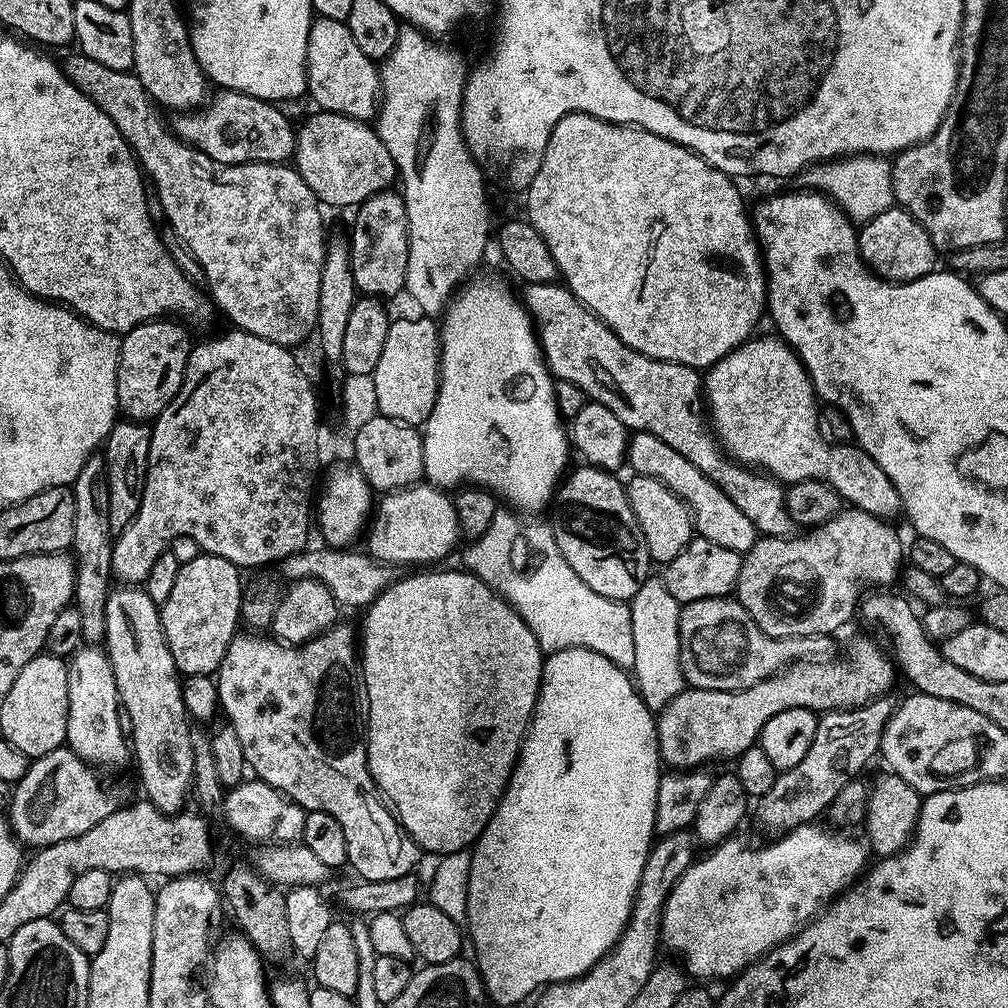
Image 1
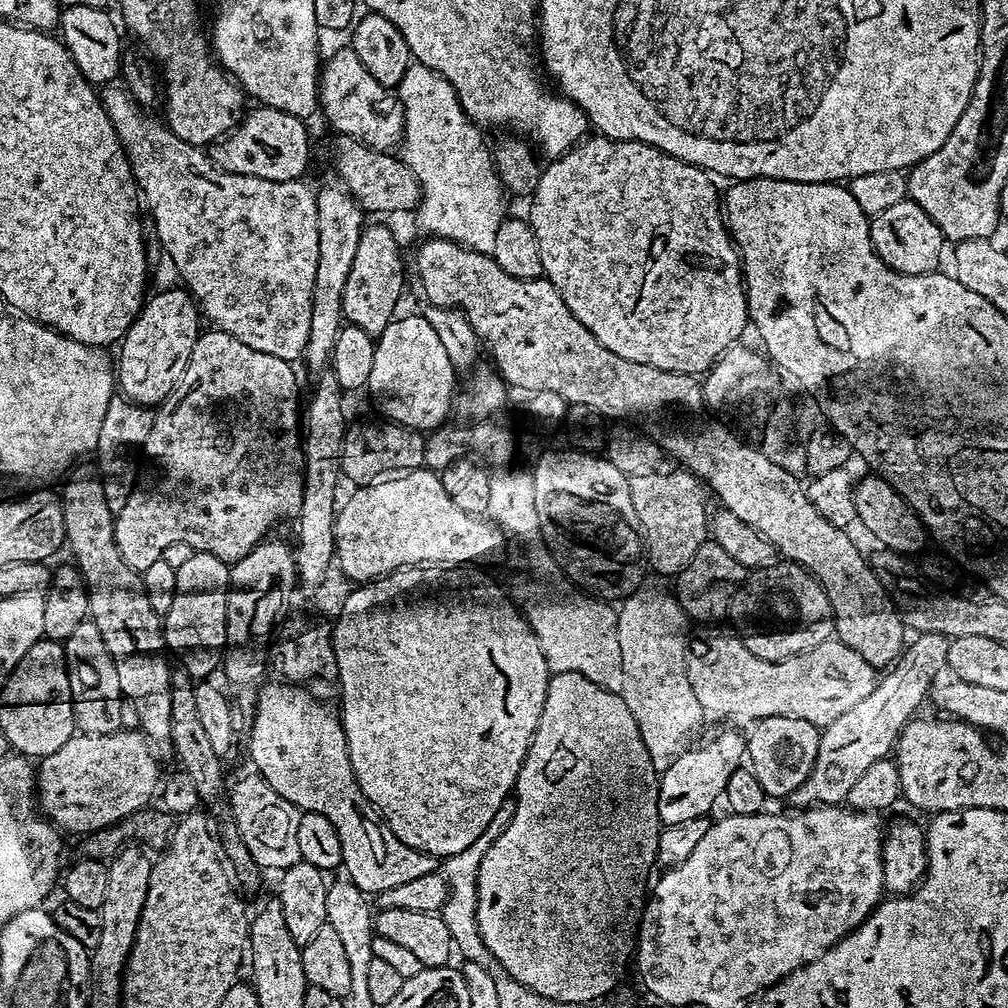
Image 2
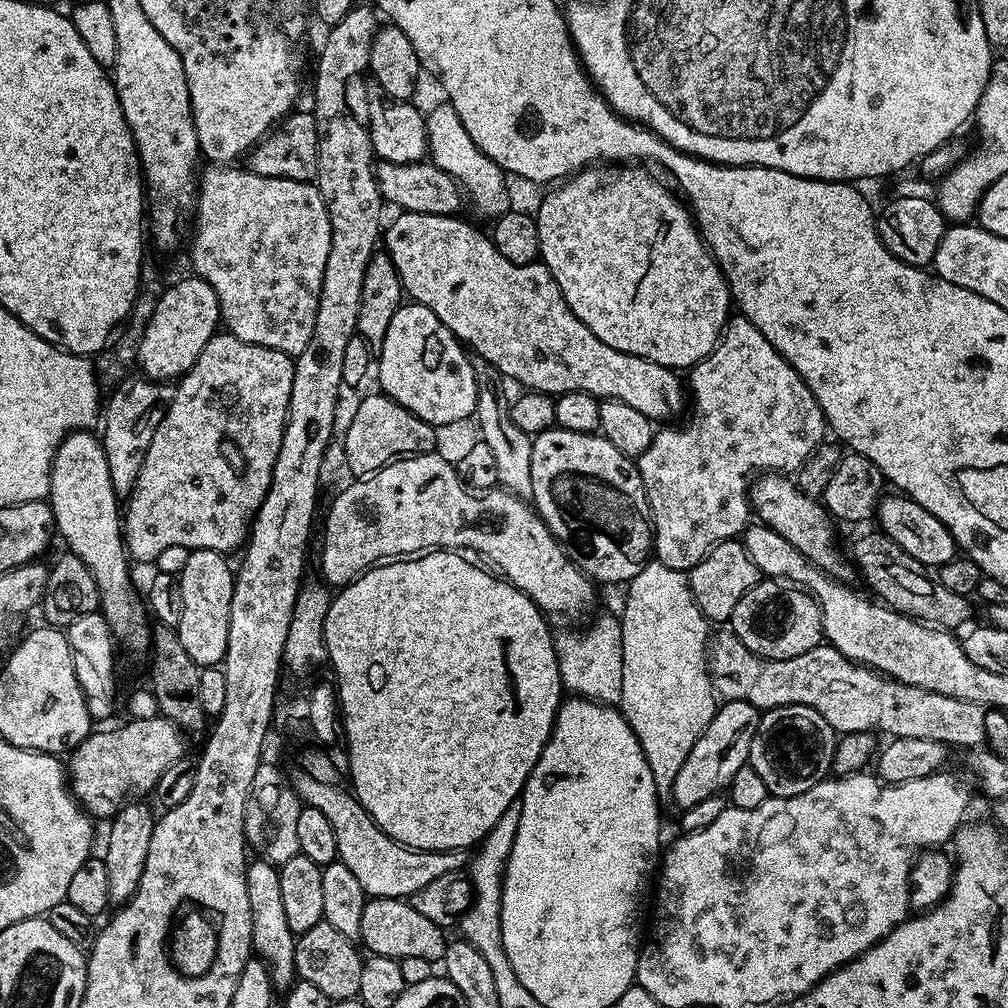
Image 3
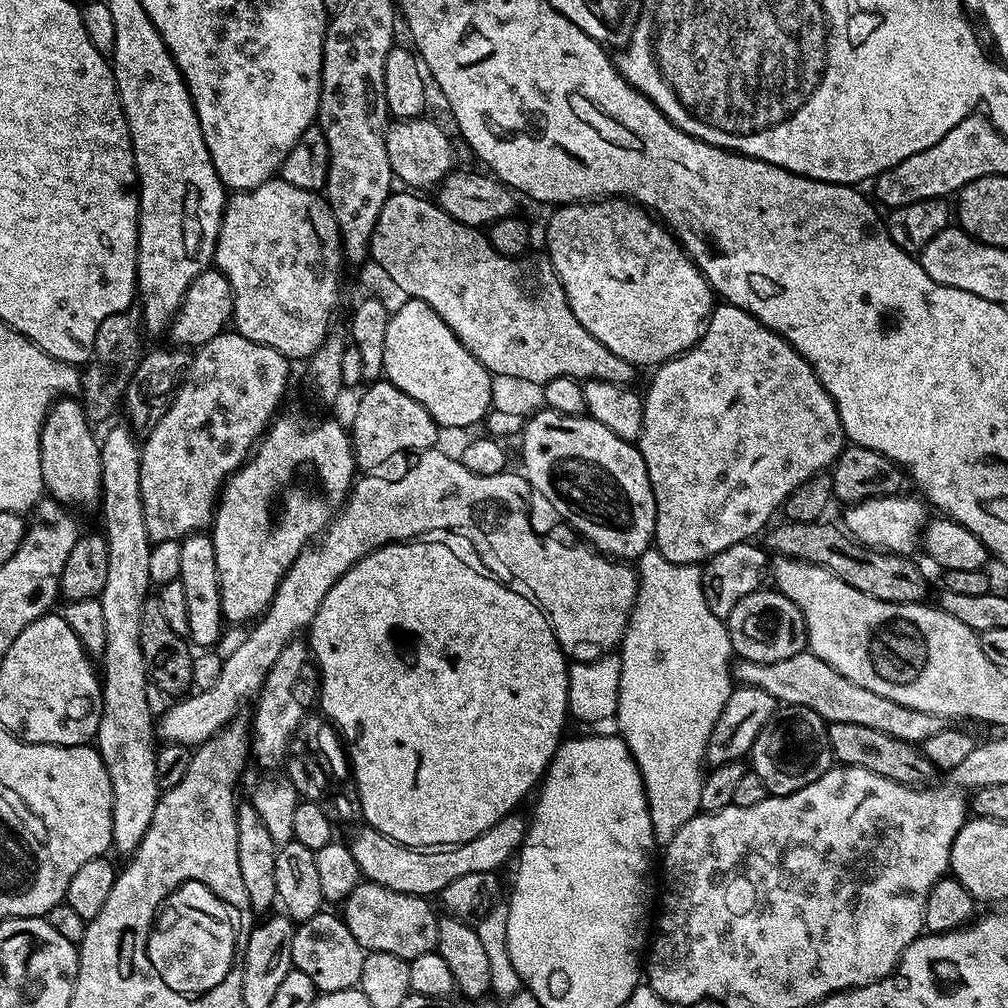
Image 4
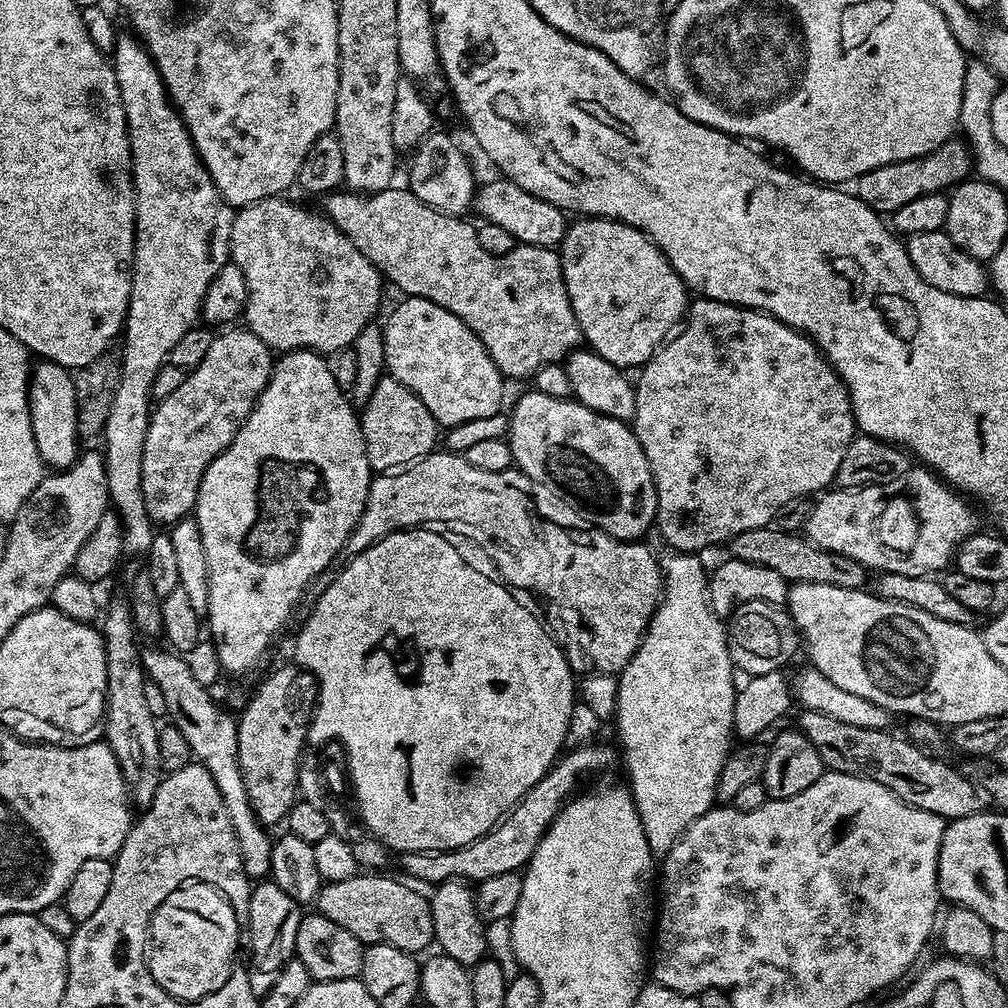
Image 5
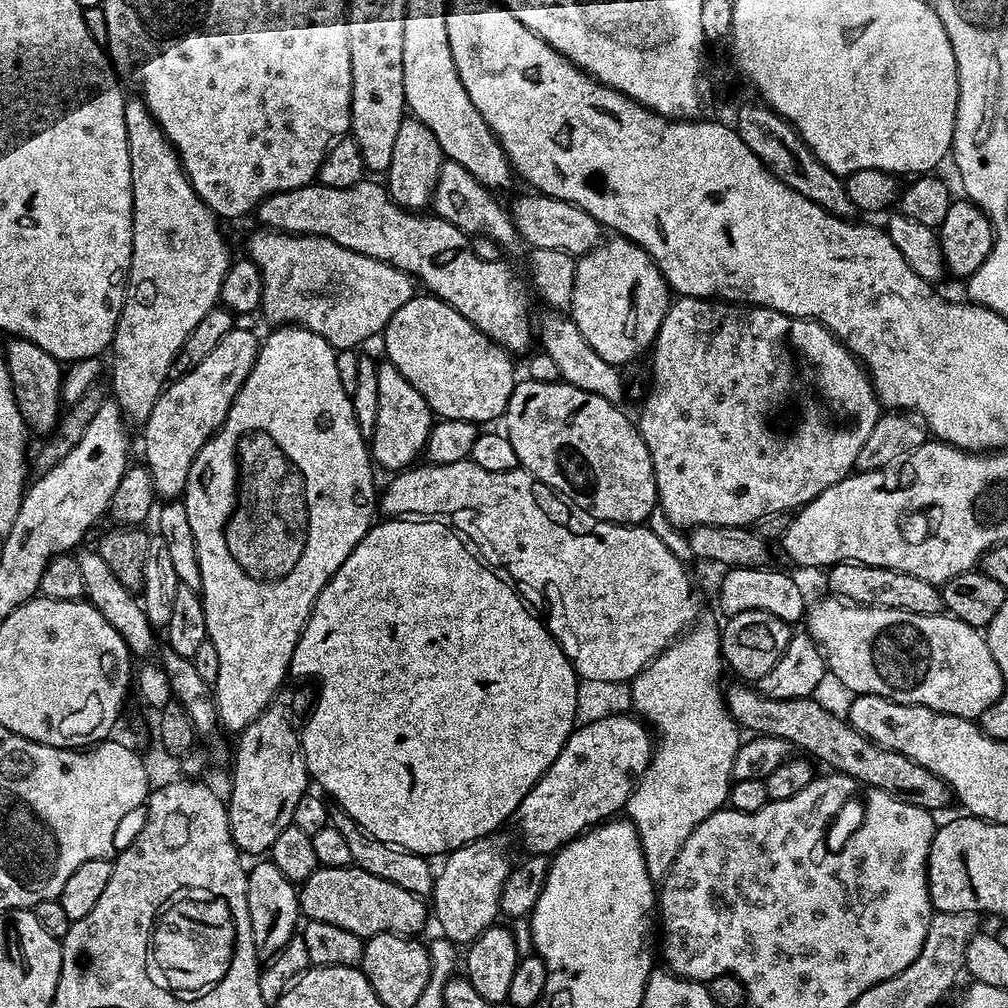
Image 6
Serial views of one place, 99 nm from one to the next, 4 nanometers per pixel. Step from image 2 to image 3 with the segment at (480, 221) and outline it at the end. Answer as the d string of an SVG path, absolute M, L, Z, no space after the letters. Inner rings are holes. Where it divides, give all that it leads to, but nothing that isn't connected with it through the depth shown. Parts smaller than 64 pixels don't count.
M441 102L436 109L426 116L428 126L428 150L427 155L431 163L437 164L446 174L456 179L456 183L472 199L472 208L480 216L495 218L509 211L508 183L509 177L497 166L478 146L474 146L474 138L466 134L466 126L462 126L462 118L447 102Z

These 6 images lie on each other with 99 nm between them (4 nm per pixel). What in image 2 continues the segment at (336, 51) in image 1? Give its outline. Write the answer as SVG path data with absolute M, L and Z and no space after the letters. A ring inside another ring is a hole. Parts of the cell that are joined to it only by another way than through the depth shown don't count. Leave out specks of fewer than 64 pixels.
M351 46L338 49L329 60L327 57L323 61L320 69L319 107L322 116L324 112L325 118L337 128L340 136L351 136L362 144L369 144L371 148L392 150L404 139L404 107L389 89L382 86L382 82L378 82L378 78L374 78L374 74L370 74L370 70L366 70L366 66L362 66L362 58L358 58Z

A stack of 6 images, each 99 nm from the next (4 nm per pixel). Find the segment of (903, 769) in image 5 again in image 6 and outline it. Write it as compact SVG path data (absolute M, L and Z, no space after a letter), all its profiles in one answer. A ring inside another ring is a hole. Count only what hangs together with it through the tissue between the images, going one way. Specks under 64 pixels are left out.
M736 682L732 689L724 692L724 702L728 713L734 717L741 729L761 736L782 738L792 744L793 749L807 754L813 761L825 764L825 769L841 776L849 776L857 785L869 784L869 789L888 792L894 798L905 800L919 808L937 810L950 801L950 789L944 780L938 778L926 766L918 766L900 752L886 750L872 740L868 740L858 730L854 730L843 715L835 716L828 708L823 708L816 698L803 696L793 700L772 700L755 687L744 682Z

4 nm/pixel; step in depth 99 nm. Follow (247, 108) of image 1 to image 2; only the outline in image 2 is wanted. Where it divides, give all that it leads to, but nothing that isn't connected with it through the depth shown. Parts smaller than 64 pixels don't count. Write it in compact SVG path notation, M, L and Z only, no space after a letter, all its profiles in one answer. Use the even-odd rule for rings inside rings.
M256 106L251 112L252 109L231 132L211 145L213 162L227 172L274 182L301 179L312 156L312 144L308 141L309 125L294 114L286 114L277 108Z

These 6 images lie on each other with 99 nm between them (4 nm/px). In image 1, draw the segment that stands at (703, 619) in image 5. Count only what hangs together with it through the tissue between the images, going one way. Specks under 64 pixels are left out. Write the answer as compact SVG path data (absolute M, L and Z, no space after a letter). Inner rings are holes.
M645 579L632 596L630 607L634 638L634 662L630 672L634 677L634 688L645 709L659 710L667 706L686 688L685 678L680 672L680 635L676 625L680 617L681 605L665 591L659 579Z

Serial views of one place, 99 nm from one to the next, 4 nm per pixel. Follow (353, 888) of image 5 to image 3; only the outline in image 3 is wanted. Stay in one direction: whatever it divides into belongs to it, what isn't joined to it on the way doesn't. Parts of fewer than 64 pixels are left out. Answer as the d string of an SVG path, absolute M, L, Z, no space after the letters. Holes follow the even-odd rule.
M373 896L364 901L358 940L365 949L369 948L372 956L386 956L397 962L406 958L440 962L444 958L446 932L434 922L430 922L430 918L418 914L418 910L414 910L414 906L407 899Z

